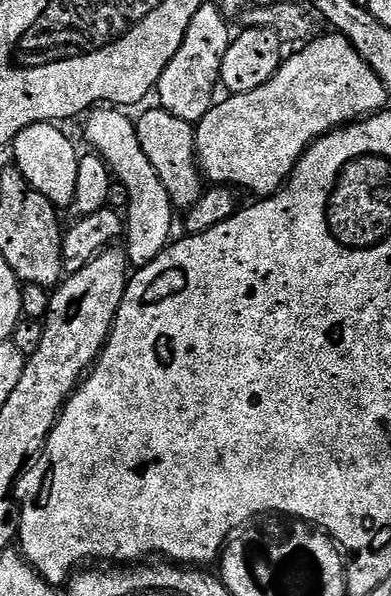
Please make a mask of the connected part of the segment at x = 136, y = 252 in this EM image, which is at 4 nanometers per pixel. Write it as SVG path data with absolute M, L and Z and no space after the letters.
M98 106L84 117L85 140L93 144L92 151L104 160L110 170L112 179L127 190L128 205L123 216L127 221L127 260L134 269L150 264L159 254L163 254L171 243L169 235L173 232L173 215L175 209L171 202L171 194L167 194L167 186L151 166L147 154L143 154L143 146L139 146L139 134L134 117L124 116L117 106Z

